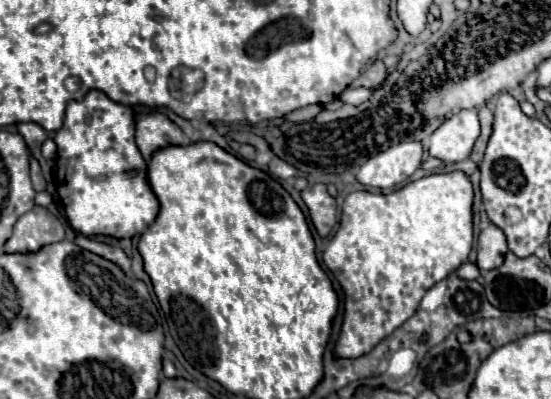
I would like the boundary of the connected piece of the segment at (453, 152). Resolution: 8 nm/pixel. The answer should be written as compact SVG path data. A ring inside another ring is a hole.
M460 111L430 135L428 153L444 163L464 161L468 159L478 135L480 123L476 111Z

